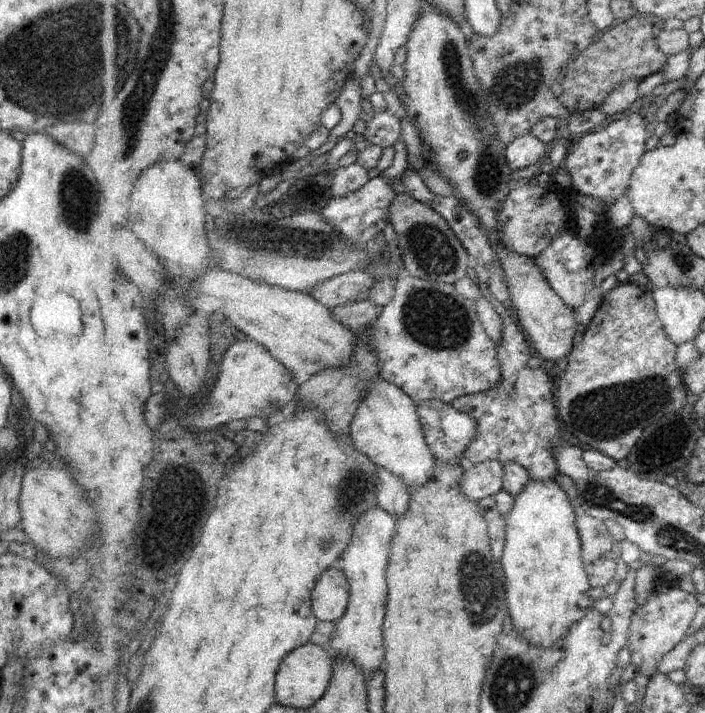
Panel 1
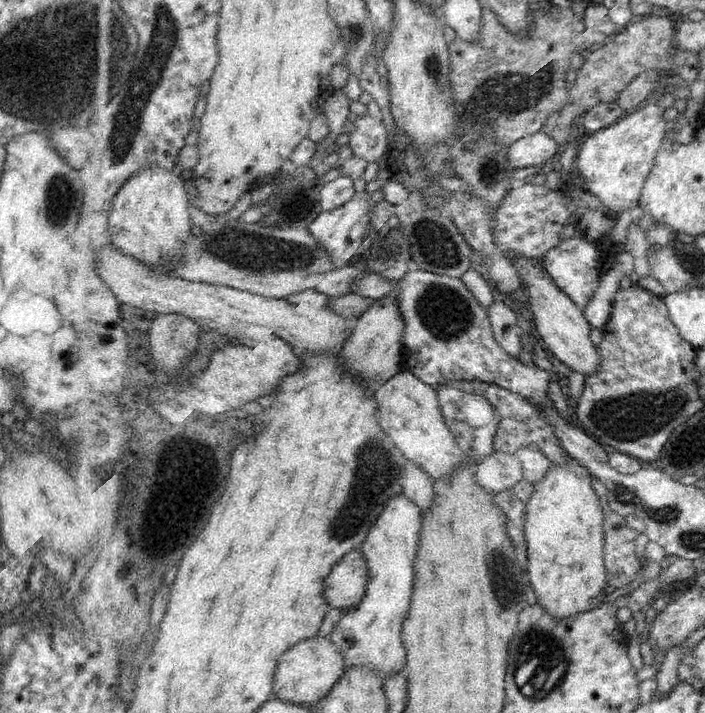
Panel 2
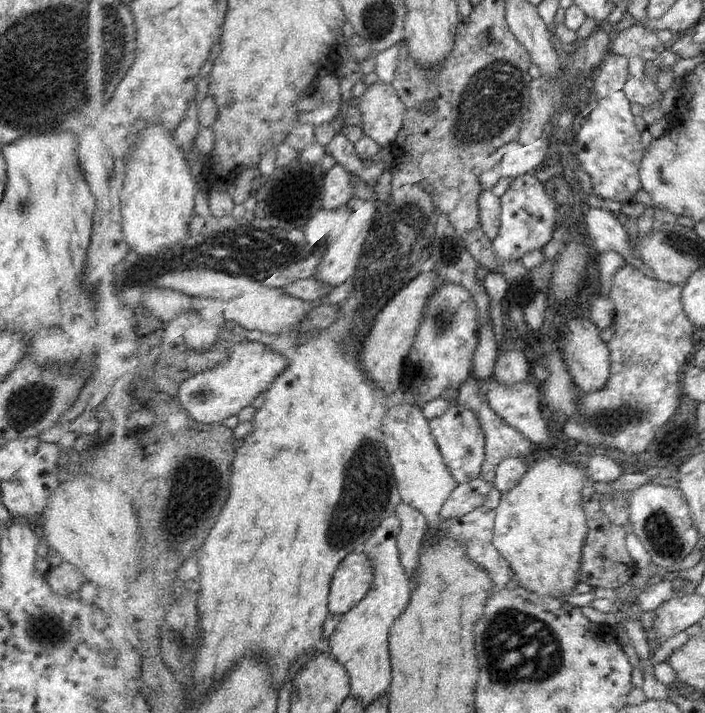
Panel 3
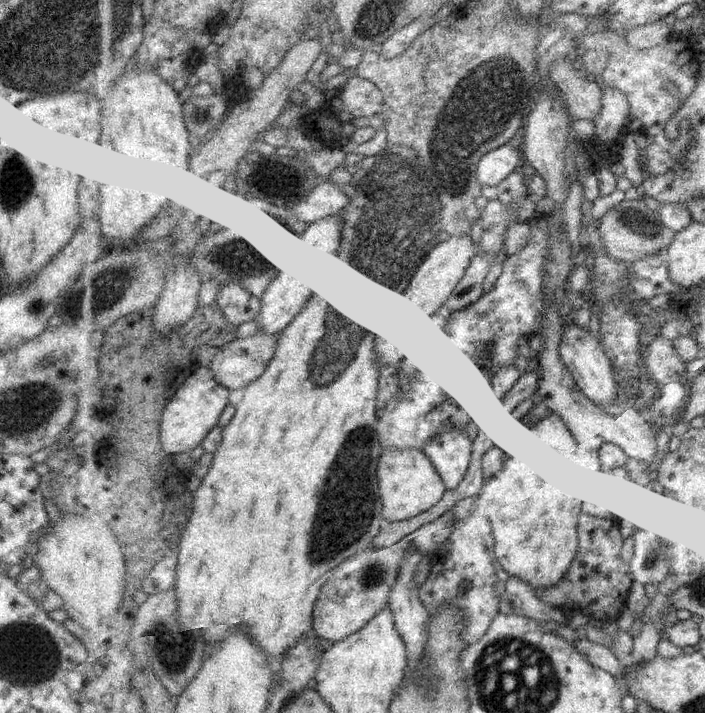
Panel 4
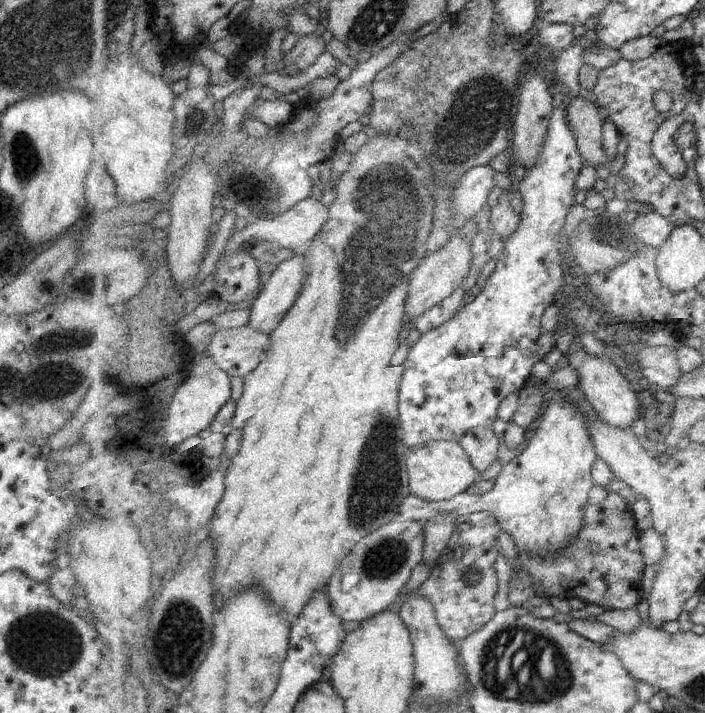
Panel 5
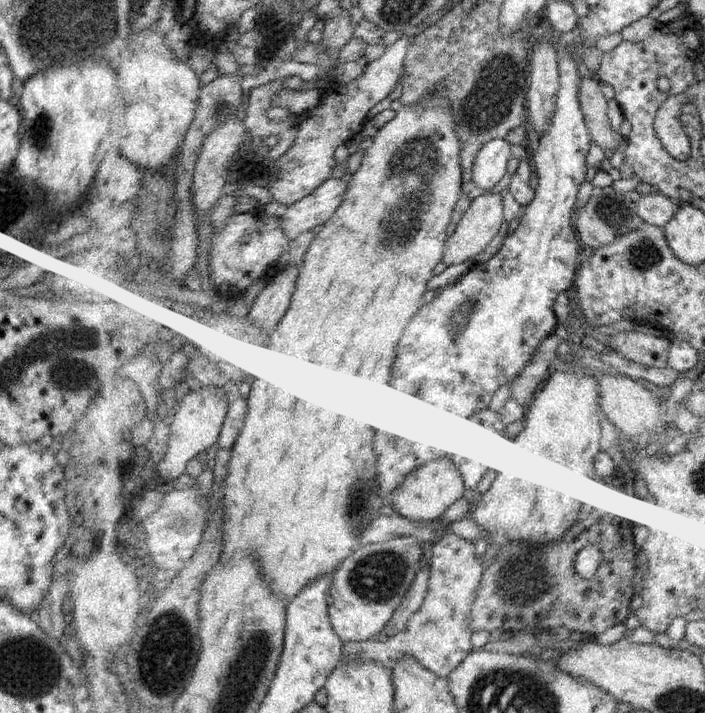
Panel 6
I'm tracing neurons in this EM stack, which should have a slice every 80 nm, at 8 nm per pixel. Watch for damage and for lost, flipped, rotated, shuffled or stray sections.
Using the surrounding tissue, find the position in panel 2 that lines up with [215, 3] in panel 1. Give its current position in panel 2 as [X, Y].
[210, 14]

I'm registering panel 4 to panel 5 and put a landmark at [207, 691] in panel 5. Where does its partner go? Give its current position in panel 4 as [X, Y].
[199, 701]

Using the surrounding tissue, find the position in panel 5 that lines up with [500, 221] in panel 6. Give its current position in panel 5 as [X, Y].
[478, 253]

